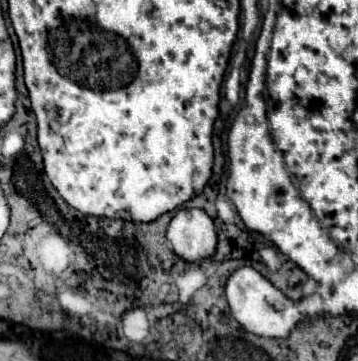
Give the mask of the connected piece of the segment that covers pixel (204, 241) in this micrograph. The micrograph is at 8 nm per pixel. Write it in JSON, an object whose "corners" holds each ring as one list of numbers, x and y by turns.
{"corners":[[179,209,167,229,171,249,187,263,213,257,217,233,213,219,201,209]]}

